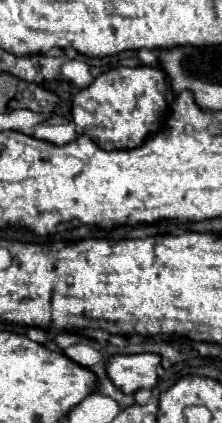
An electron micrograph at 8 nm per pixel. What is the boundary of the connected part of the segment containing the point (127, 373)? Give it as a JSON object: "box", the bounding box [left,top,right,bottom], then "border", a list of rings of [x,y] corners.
{"box":[107,354,159,394],"border":[[[115,354],[107,360],[107,376],[123,394],[133,394],[157,384],[159,362],[157,354]]]}

